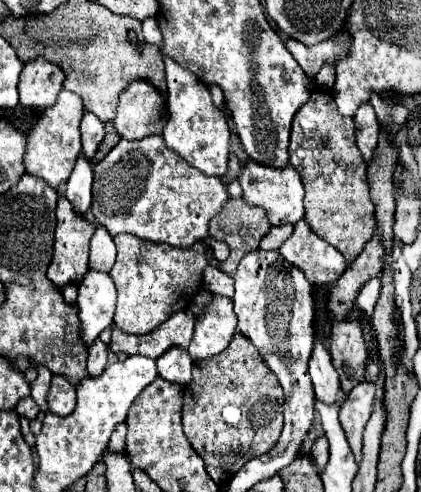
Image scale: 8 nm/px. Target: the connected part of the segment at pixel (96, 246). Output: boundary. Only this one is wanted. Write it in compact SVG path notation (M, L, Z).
M96 226L90 242L90 268L110 272L116 260L116 246L110 232L104 226Z

